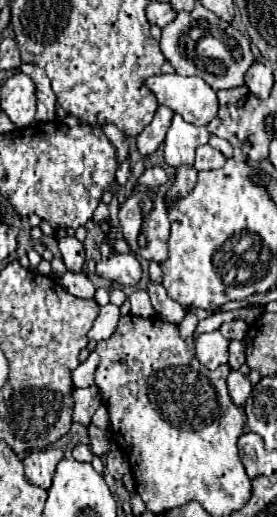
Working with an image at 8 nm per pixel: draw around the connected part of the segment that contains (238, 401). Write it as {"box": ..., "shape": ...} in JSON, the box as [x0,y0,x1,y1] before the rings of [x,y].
{"box":[228,370,252,406],"shape":[[[232,370],[228,374],[228,390],[230,390],[230,396],[232,396],[234,404],[236,406],[242,406],[246,402],[246,398],[248,398],[250,390],[252,390],[252,384],[250,384],[248,376]]]}

